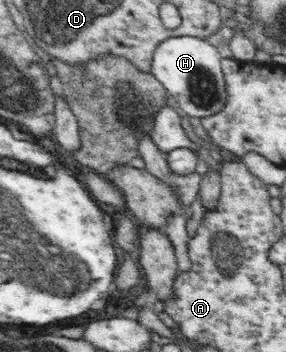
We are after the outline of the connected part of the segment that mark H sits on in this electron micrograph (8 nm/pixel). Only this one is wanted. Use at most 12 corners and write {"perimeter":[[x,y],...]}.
{"perimeter":[[171,35],[150,72],[184,113],[207,118],[227,99],[212,41]]}

